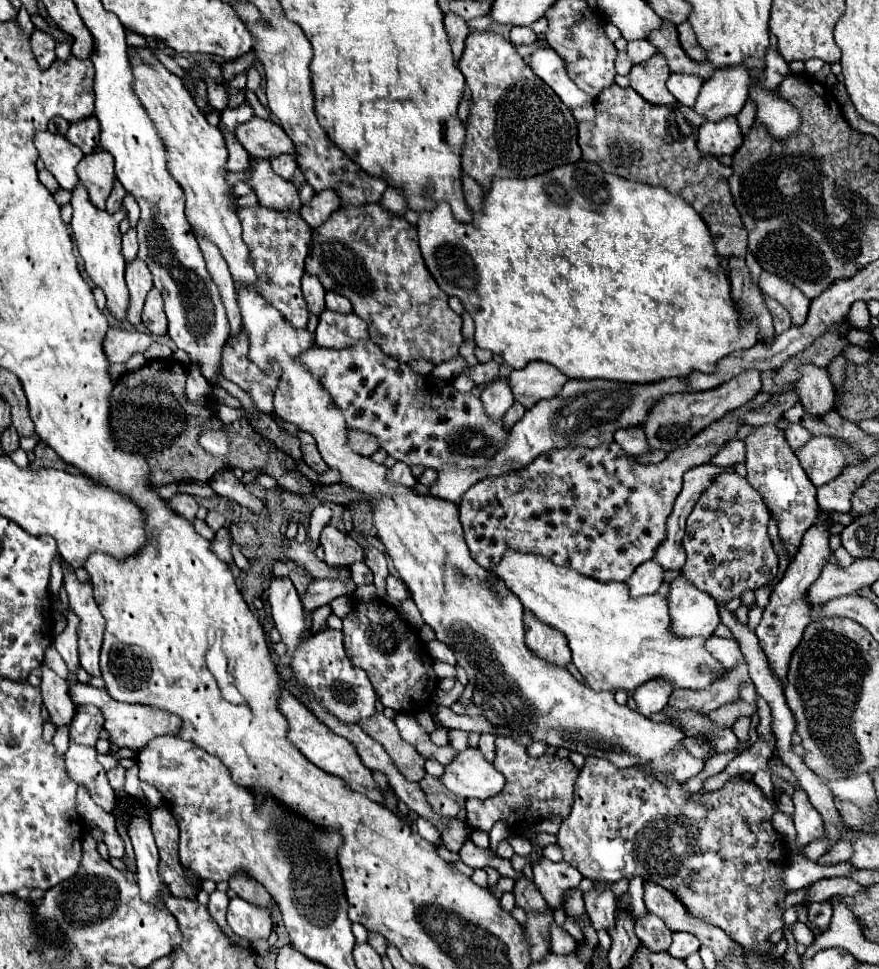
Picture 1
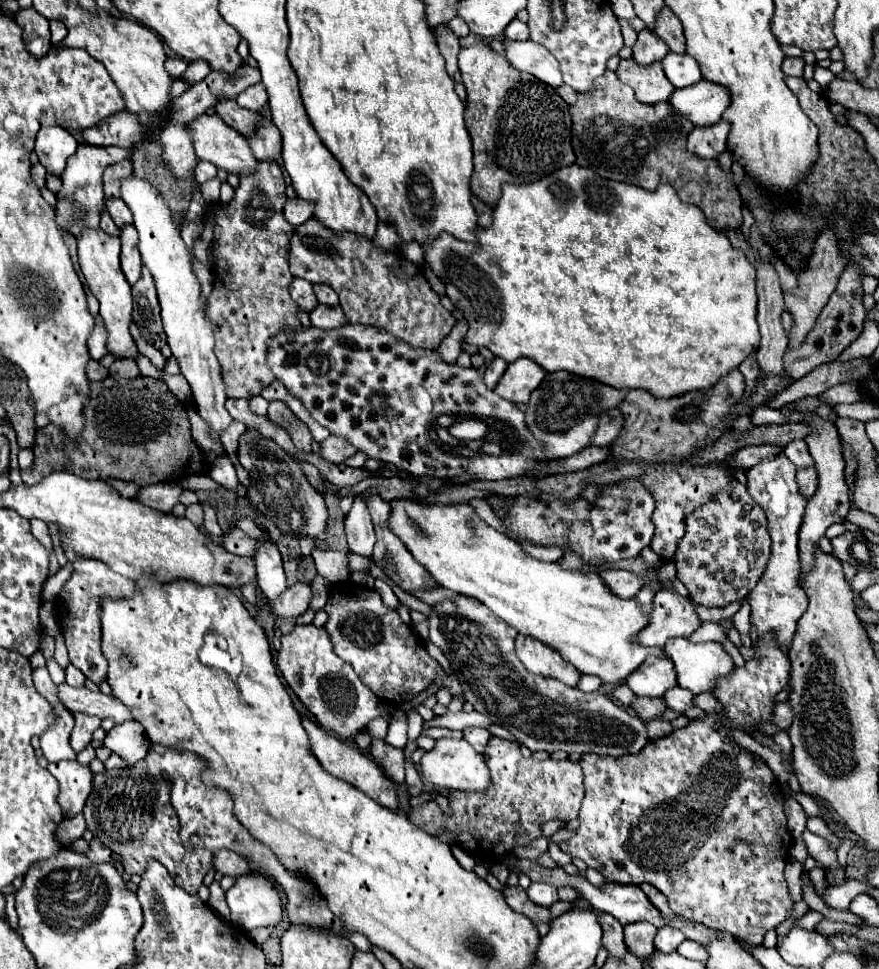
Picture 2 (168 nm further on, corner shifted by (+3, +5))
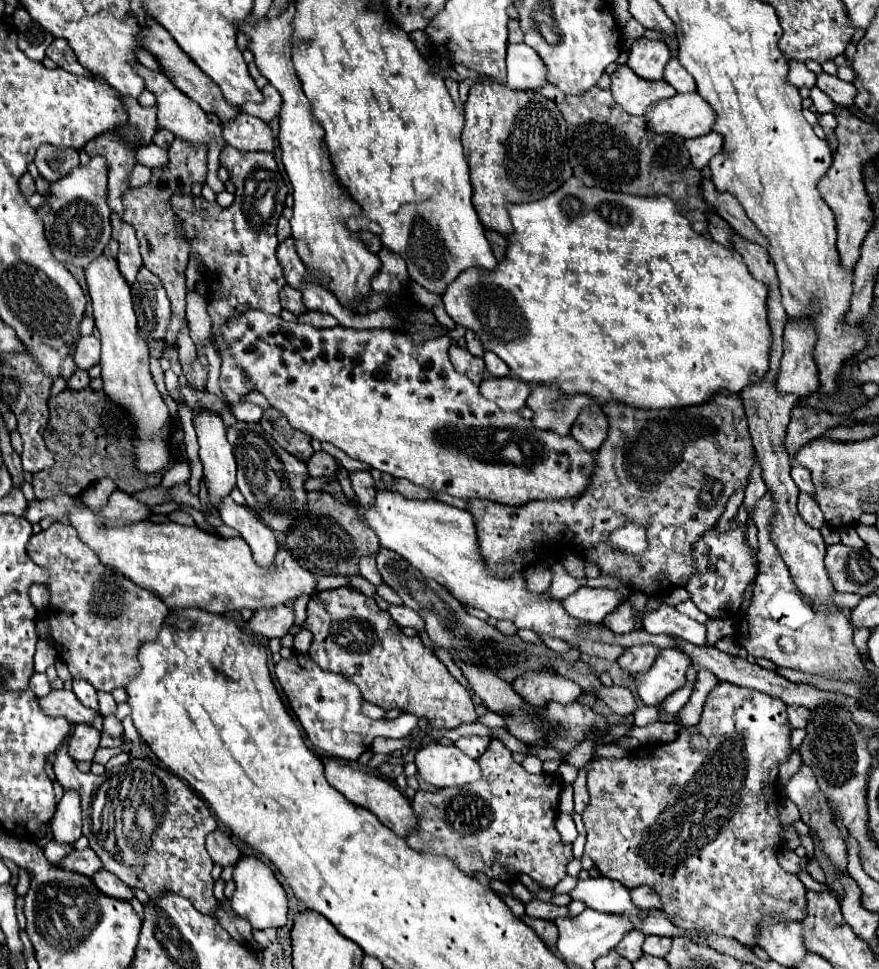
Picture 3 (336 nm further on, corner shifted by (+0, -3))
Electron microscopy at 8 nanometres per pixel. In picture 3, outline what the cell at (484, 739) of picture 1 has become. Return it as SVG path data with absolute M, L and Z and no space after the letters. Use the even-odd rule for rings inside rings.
M464 736L464 738L460 738L460 740L456 740L454 742L466 756L470 756L470 758L480 758L482 754L484 754L484 750L488 748L488 744L490 744L490 738L482 738L482 736Z

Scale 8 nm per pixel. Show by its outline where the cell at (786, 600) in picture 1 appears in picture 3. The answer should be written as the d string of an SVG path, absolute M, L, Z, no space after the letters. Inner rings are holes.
M720 682L710 694L704 704L702 718L696 726L680 728L678 738L668 744L644 744L626 758L620 760L596 760L588 764L588 794L590 802L586 810L582 812L584 828L586 828L586 854L594 860L596 868L602 876L622 882L626 888L636 886L650 886L662 900L664 914L668 914L668 920L674 922L674 926L680 926L684 930L704 930L714 932L720 936L734 938L742 944L756 946L756 924L760 918L768 912L776 912L786 918L802 920L806 916L806 888L796 878L796 874L790 874L780 868L776 862L776 852L780 850L780 822L778 822L778 792L776 792L776 780L778 780L778 766L786 762L792 754L790 746L790 722L786 718L786 704L778 698L772 698L758 690L744 690L730 682Z

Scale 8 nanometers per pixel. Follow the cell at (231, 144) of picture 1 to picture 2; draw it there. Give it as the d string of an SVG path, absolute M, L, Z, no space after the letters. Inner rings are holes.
M201 160L197 164L197 168L195 168L195 180L197 180L197 184L201 185L207 182L207 180L215 178L215 176L217 176L217 168L212 163Z

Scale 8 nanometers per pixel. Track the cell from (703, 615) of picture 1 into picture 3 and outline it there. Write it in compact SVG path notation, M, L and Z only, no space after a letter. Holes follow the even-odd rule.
M652 644L632 646L632 648L628 648L626 654L622 654L622 656L618 658L618 664L620 664L620 668L622 668L626 674L636 676L636 674L640 674L640 672L644 672L644 670L650 670L650 666L652 666L652 662L654 662L658 650L660 650L660 648L656 648L656 646L652 646Z

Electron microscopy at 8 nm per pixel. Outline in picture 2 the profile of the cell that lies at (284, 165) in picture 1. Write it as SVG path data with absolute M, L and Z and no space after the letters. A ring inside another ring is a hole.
M265 120L257 128L257 134L253 138L249 138L247 142L259 162L263 162L263 160L275 162L281 156L281 134L271 120Z

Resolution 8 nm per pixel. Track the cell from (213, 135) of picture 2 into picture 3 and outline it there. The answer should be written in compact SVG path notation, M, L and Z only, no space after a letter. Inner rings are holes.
M136 62L136 72L142 74L146 90L152 92L152 94L156 96L158 126L160 126L160 128L170 130L174 136L184 138L184 140L188 140L188 142L194 144L194 146L210 144L210 140L214 140L214 138L216 138L222 146L226 146L226 142L224 142L224 138L222 138L222 128L220 128L220 124L210 122L208 116L206 116L206 112L204 112L196 102L192 102L184 92L180 92L180 90L178 90L178 88L176 88L164 74L152 72L152 70L148 70L146 66L142 66L140 62Z

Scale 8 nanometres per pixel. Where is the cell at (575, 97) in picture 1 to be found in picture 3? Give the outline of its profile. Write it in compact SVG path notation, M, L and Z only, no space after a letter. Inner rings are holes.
M508 44L506 84L514 90L530 90L548 84L546 68L536 50L526 44Z

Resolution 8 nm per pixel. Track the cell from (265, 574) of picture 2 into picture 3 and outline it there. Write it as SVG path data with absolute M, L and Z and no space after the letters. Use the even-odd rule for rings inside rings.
M226 498L220 504L220 518L226 526L234 528L240 534L240 538L248 542L254 560L260 566L268 566L272 562L278 550L276 536L252 510L248 510L246 506L238 506L232 498Z

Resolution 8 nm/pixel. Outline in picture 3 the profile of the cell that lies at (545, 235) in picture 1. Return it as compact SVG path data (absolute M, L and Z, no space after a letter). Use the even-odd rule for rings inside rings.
M570 178L554 194L538 202L508 206L508 212L510 220L514 222L514 234L508 236L506 260L502 260L494 272L484 272L480 268L462 272L448 286L442 300L448 316L456 324L474 330L484 344L484 350L498 354L510 366L516 378L530 384L558 384L566 394L588 394L600 404L614 400L630 404L634 408L680 408L704 404L720 390L738 394L744 386L760 382L760 378L764 378L768 372L768 354L772 346L766 312L768 288L748 274L748 268L740 260L740 254L694 232L670 198L640 198L608 192L602 188L586 188L582 180Z

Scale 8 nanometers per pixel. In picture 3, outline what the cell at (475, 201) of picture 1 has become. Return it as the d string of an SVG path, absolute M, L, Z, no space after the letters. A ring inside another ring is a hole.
M486 230L486 238L488 238L488 242L490 242L492 250L494 250L496 260L498 262L504 260L504 254L506 254L506 238L500 236L500 234L496 234L496 232L492 232L492 230Z

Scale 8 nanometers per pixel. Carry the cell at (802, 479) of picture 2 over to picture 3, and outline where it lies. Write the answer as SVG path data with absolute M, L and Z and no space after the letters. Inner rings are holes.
M800 494L800 498L798 498L798 512L800 512L802 520L804 520L808 526L812 526L812 528L816 528L816 530L820 530L820 528L824 526L824 516L822 516L822 510L820 510L820 506L816 504L814 496Z

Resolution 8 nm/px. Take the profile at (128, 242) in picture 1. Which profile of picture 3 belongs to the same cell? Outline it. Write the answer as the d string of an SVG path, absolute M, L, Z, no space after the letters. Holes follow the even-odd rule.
M108 130L96 136L92 142L84 144L84 152L92 156L106 158L108 164L108 206L112 212L122 216L122 196L128 192L128 178L132 174L132 166L136 164L136 146L128 146L128 142L120 142L116 138L116 130Z

